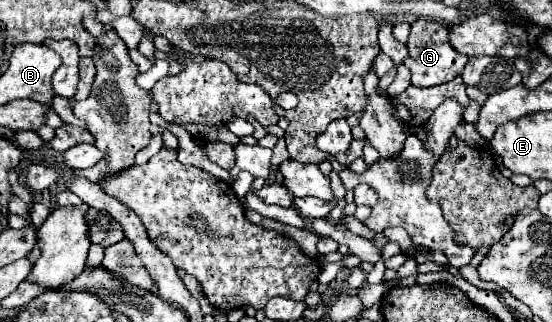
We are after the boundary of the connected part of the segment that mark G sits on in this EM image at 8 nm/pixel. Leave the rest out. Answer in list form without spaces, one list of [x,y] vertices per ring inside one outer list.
[[[423,18],[415,20],[411,24],[411,34],[409,34],[409,40],[405,46],[409,50],[409,56],[403,60],[403,66],[407,66],[411,72],[411,84],[419,86],[419,88],[439,86],[439,84],[453,80],[455,76],[459,76],[463,72],[463,66],[469,60],[467,56],[463,56],[461,52],[455,52],[455,48],[451,48],[449,26],[443,26],[435,20],[423,20]]]

